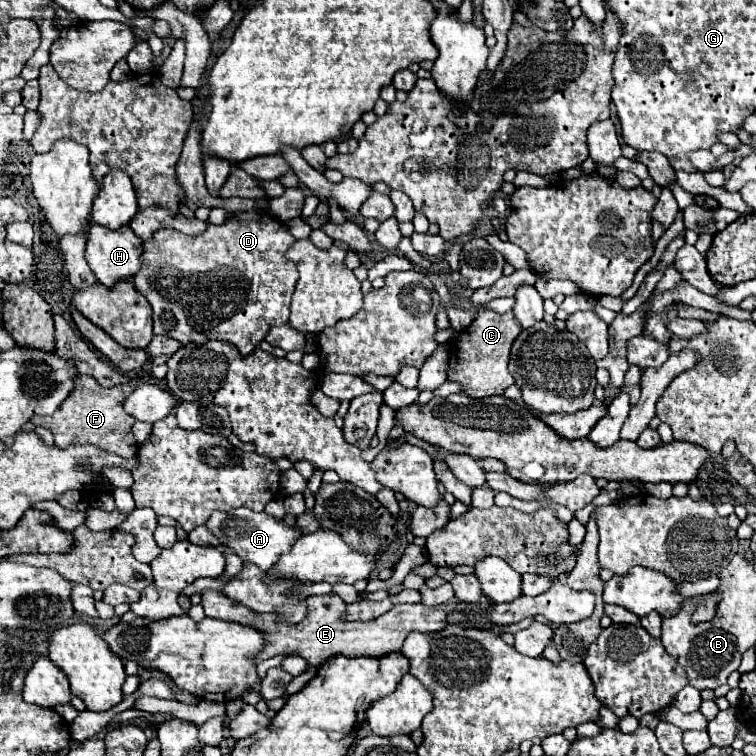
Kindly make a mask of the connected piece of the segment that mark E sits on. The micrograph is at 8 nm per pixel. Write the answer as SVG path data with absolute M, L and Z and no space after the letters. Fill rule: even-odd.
M204 590L202 592L202 606L206 608L208 618L218 618L218 620L230 620L230 622L240 622L254 626L266 634L266 648L258 654L258 660L272 658L276 654L298 654L302 656L308 664L312 666L322 666L328 658L332 656L382 656L390 652L400 652L406 636L410 632L438 632L446 628L446 614L454 610L462 610L466 606L464 602L460 604L456 598L452 598L446 604L428 608L424 604L398 604L392 610L388 610L384 616L368 622L350 622L344 620L346 614L346 602L336 596L336 594L326 594L326 596L308 596L306 606L308 614L306 620L300 624L288 624L280 614L254 614L246 610L244 606L238 606L232 598L224 598L222 592L214 590Z

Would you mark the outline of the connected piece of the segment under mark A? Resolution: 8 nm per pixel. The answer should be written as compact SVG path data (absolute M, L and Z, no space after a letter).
M236 508L230 512L220 512L216 510L208 522L206 528L218 538L218 542L222 546L228 546L234 554L238 554L242 558L242 562L250 562L256 564L262 570L270 570L272 564L276 564L276 560L290 550L290 546L294 546L294 542L298 540L298 532L296 528L286 526L284 522L274 520L272 516L268 516L266 512L252 512L250 508Z

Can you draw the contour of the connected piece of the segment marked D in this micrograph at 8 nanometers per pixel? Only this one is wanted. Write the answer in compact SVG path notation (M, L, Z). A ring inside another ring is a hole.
M236 212L236 214L230 214L228 220L222 224L222 226L214 226L214 224L208 224L208 230L198 234L198 236L188 236L188 234L182 234L178 230L170 230L170 228L162 228L158 230L150 242L144 242L144 254L142 254L142 268L138 274L134 274L132 282L134 282L134 288L146 296L146 300L150 302L152 310L154 310L154 334L164 334L164 336L170 336L170 338L176 338L180 340L182 344L188 344L188 342L194 342L198 346L206 344L208 340L226 340L230 344L234 344L244 356L250 354L262 340L264 336L268 334L268 330L272 326L282 326L288 322L288 316L290 316L290 300L292 300L292 292L294 292L294 286L298 282L298 270L294 266L294 262L288 262L286 258L286 250L294 244L294 236L288 232L288 228L274 220L270 214L266 212Z

